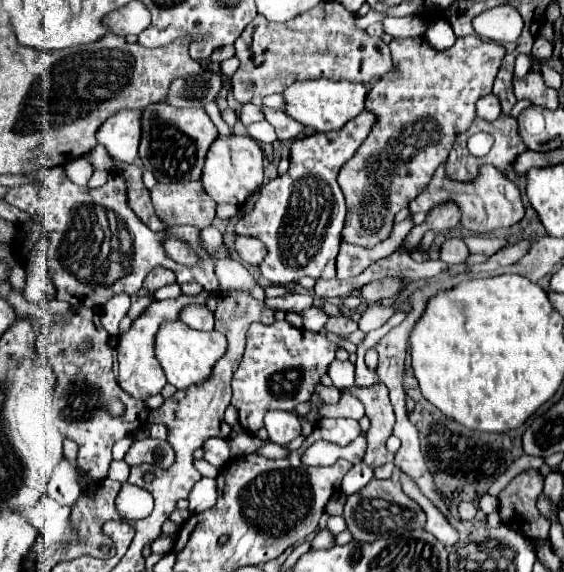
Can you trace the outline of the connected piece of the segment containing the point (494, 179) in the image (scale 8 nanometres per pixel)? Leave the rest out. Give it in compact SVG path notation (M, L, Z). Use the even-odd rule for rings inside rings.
M441 165L435 171L429 185L423 189L423 193L409 203L409 209L413 213L417 213L417 211L427 213L429 209L433 209L437 205L445 205L445 203L457 203L457 207L461 211L461 227L467 231L473 231L473 233L489 233L495 229L511 227L515 223L519 223L525 215L525 207L523 207L517 185L511 183L509 179L505 179L505 175L501 171L497 171L495 167L485 167L485 165L481 167L481 175L473 183L449 181L445 175L445 165Z

